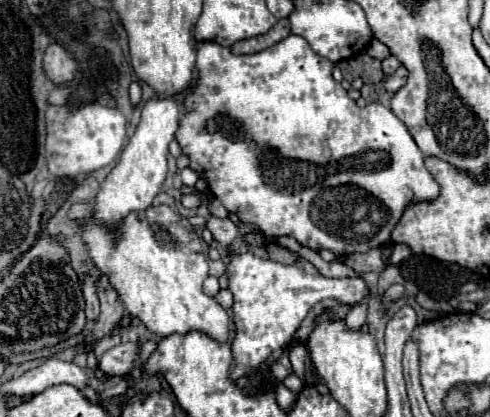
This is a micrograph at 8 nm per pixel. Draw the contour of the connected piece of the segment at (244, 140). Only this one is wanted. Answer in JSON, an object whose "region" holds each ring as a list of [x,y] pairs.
{"region":[[[288,35],[284,41],[272,45],[272,49],[264,49],[264,53],[254,53],[254,55],[234,55],[228,47],[222,47],[212,41],[204,41],[198,45],[198,55],[196,55],[198,79],[196,79],[196,85],[190,89],[190,93],[184,99],[184,111],[178,121],[176,139],[182,147],[182,153],[188,155],[190,159],[190,169],[194,169],[198,177],[202,177],[208,183],[208,189],[212,191],[212,195],[230,213],[236,213],[244,225],[258,227],[258,233],[246,233],[240,237],[248,245],[268,247],[272,239],[276,237],[294,237],[300,245],[312,251],[320,251],[320,249],[328,249],[332,253],[370,251],[390,241],[392,227],[396,225],[402,211],[410,203],[426,201],[440,193],[438,183],[424,167],[424,155],[416,147],[406,125],[388,107],[380,103],[368,103],[366,107],[358,107],[348,97],[346,89],[332,79],[332,67],[334,67],[332,61],[312,53],[304,37],[298,37],[298,35]]]}

